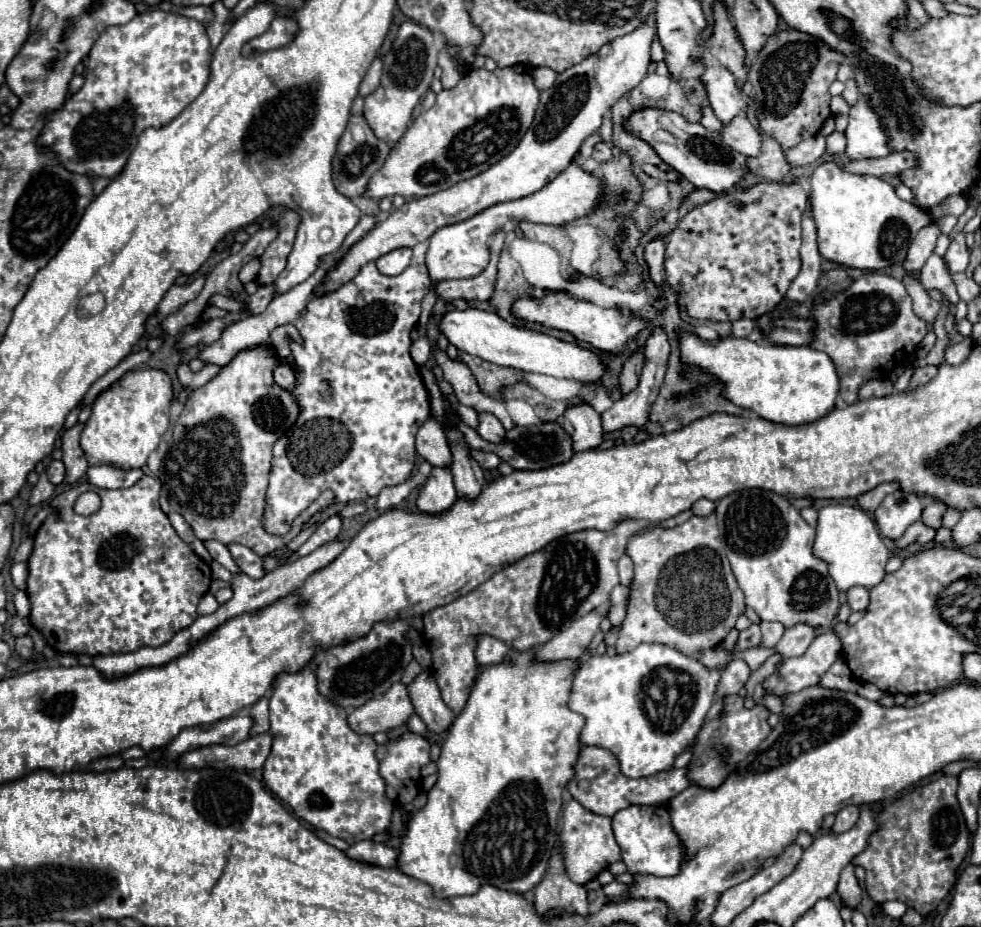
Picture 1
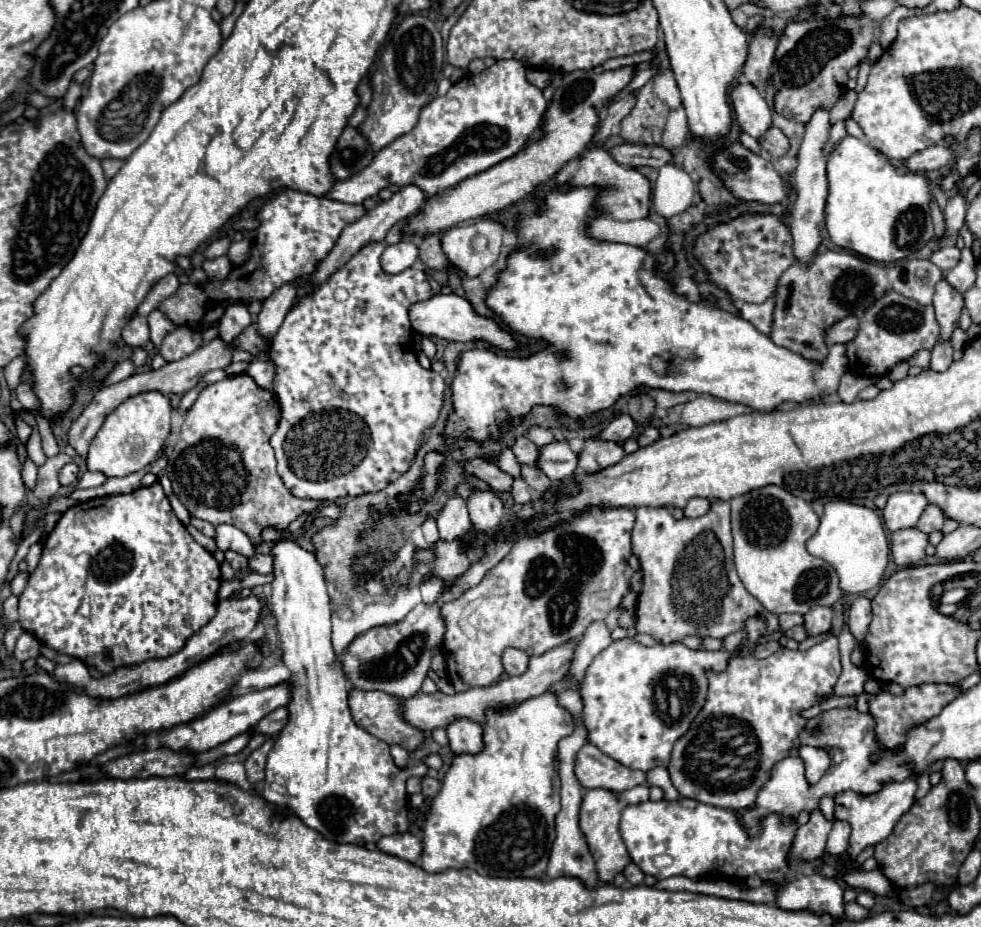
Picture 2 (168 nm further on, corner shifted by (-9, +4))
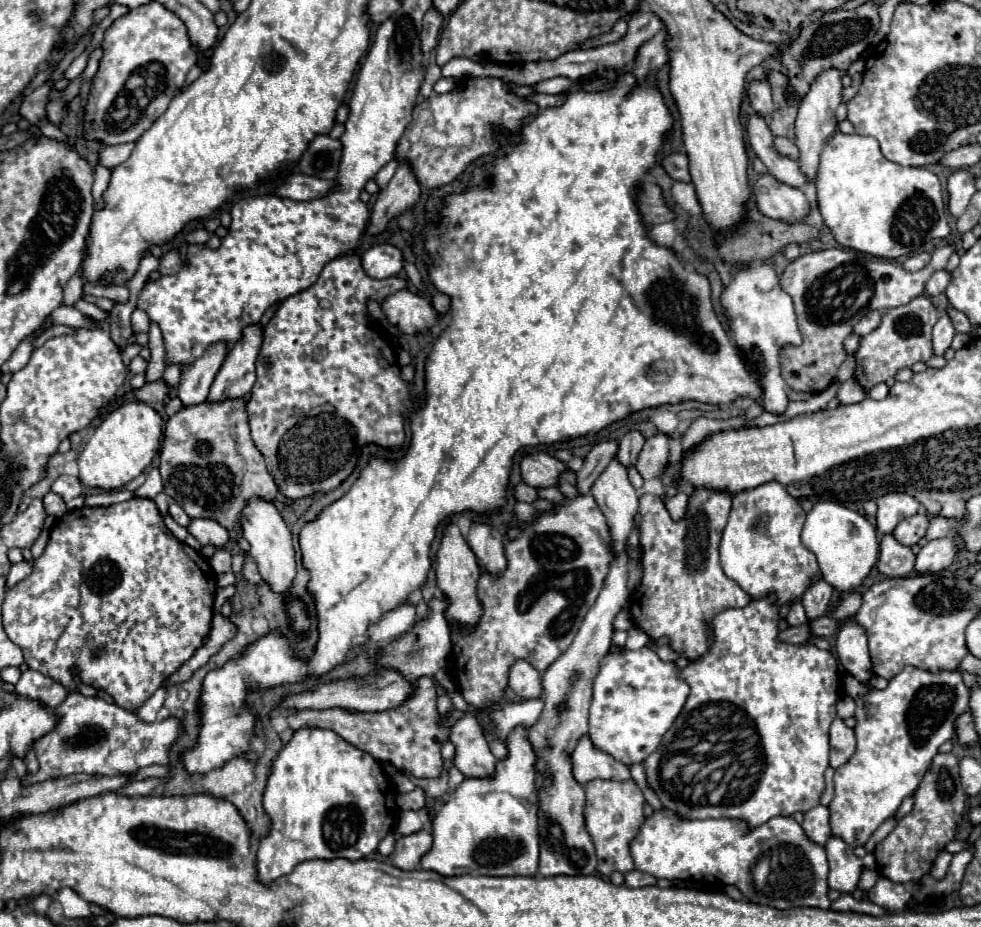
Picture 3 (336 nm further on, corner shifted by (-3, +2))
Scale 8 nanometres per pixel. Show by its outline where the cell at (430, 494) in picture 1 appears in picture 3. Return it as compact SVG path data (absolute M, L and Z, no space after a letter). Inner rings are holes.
M456 523L446 525L438 553L436 553L436 563L438 563L436 565L438 587L450 599L450 605L446 609L446 619L450 623L460 623L460 625L478 623L478 619L482 615L482 607L476 597L476 581L480 577L480 567L476 567L476 555L472 555L472 549L468 547L468 543L462 537Z

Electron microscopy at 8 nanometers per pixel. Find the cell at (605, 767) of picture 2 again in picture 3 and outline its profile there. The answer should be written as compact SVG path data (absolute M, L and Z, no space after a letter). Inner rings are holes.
M584 735L574 753L572 753L572 767L574 767L574 779L584 785L592 779L610 779L610 781L630 781L630 769L610 757L608 753L602 753L596 749L588 735Z

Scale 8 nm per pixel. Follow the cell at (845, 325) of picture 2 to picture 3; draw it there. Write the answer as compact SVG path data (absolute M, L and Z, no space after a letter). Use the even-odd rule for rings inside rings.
M868 311L858 323L856 323L856 327L854 327L854 333L856 335L868 335L870 331L874 331L876 327L878 327L878 323L880 323L880 311Z

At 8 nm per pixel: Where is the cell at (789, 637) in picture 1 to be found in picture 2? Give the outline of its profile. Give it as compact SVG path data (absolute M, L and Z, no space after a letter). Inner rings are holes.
M812 607L804 615L804 627L806 627L810 637L828 631L830 629L830 621L832 621L832 609L830 607Z

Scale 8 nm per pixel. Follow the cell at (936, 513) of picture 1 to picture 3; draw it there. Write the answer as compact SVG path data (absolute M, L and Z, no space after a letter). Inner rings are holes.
M916 513L912 517L906 517L904 521L900 521L894 529L894 537L902 543L902 545L916 545L924 535L926 535L926 529L928 529L928 517L924 513Z

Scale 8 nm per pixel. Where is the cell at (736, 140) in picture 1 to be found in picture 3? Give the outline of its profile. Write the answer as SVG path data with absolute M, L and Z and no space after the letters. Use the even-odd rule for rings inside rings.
M776 137L774 139L774 147L780 155L784 157L790 157L790 159L798 159L798 147L794 145L794 141L786 139L786 137Z

